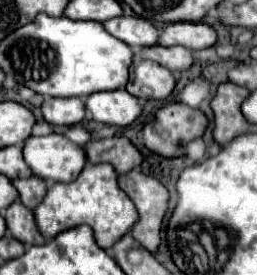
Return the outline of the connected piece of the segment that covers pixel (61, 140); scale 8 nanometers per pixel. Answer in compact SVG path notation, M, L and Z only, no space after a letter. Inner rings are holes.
M51 133L47 137L29 137L23 155L33 175L47 183L71 183L87 165L87 155L81 145L69 141L65 135Z

